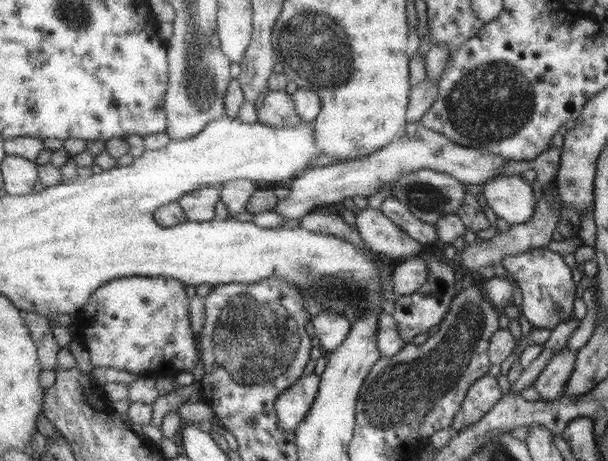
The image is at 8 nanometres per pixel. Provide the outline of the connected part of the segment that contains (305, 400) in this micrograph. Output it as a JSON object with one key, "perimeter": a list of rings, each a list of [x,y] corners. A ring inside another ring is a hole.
{"perimeter":[[[314,372],[304,375],[280,397],[276,407],[280,415],[280,427],[295,431],[307,418],[319,396],[320,381],[321,377]]]}

